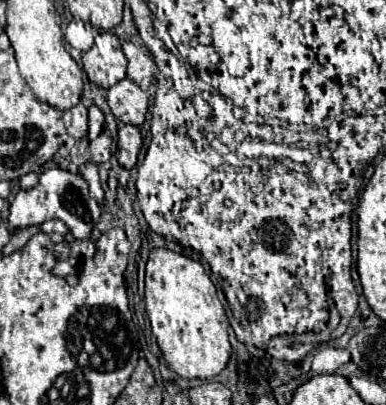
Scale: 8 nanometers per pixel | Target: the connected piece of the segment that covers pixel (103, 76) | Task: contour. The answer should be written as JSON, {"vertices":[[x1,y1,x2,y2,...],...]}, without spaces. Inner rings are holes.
{"vertices":[[113,32,95,36,95,44,83,52,83,68,91,84,99,88,111,88,125,78,127,58,121,50,121,42]]}

